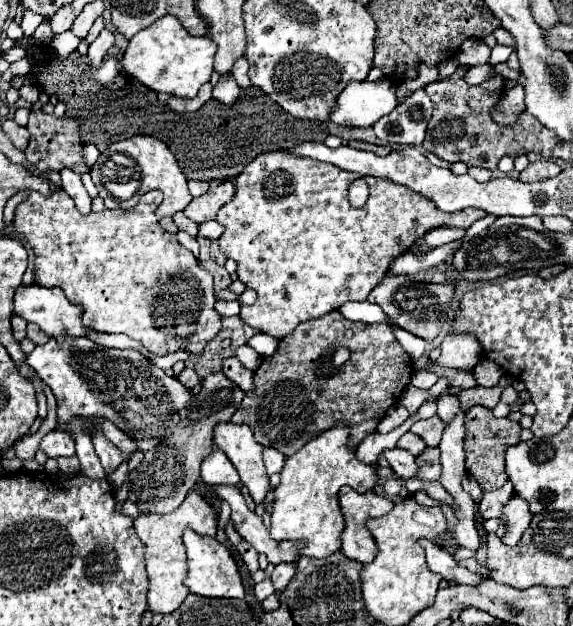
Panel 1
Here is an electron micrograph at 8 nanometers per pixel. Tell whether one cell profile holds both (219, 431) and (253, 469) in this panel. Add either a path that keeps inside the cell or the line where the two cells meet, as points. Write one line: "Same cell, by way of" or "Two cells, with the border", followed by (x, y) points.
Same cell, by way of (231, 437), (236, 454)

